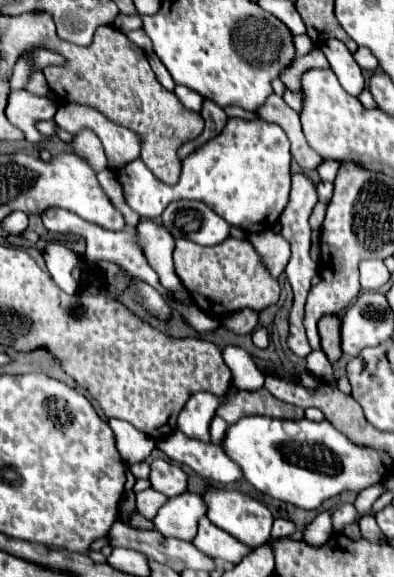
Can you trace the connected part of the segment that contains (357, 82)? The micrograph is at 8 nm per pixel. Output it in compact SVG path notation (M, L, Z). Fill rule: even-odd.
M328 39L322 47L320 47L326 55L326 59L330 61L332 71L336 73L340 85L354 97L358 97L362 93L362 89L366 87L362 69L358 67L358 63L354 61L352 53L348 51L348 47L338 41L338 39Z

